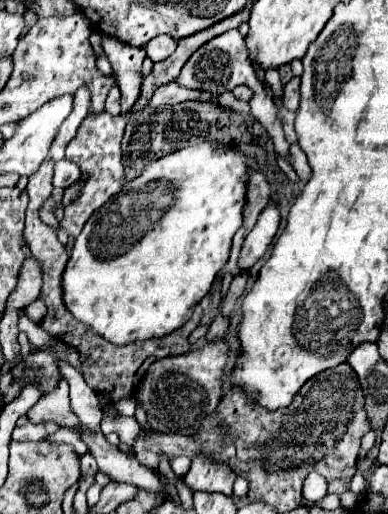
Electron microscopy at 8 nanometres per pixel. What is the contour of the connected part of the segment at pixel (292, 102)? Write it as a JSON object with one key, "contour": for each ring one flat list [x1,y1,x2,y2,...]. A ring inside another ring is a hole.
{"contour":[[294,76,294,78,284,86,284,100,282,100,282,104,284,104,288,110,292,110,292,112,298,110,298,106,300,106,300,78]]}

